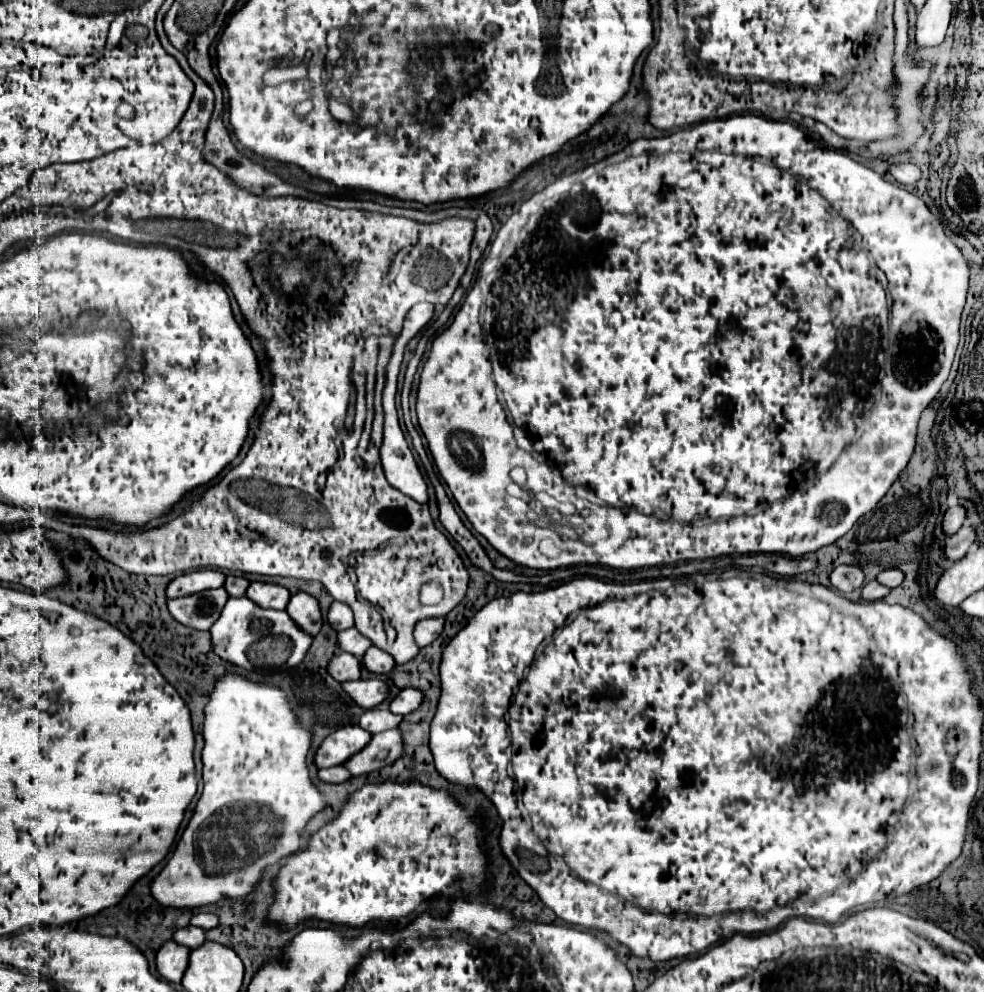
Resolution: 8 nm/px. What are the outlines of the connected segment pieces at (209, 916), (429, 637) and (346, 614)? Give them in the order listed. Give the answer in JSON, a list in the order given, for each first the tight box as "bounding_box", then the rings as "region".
[{"bounding_box":[190,912,218,930],"region":[[[200,912],[200,914],[194,914],[192,920],[190,920],[192,926],[198,926],[202,930],[212,930],[218,926],[218,916],[212,914],[212,912]]]},{"bounding_box":[414,618,444,648],"region":[[[424,618],[424,620],[416,622],[414,642],[420,648],[428,646],[430,642],[434,642],[434,638],[438,638],[438,634],[442,632],[442,626],[444,626],[444,618]]]},{"bounding_box":[328,602,354,632],"region":[[[332,602],[330,610],[328,610],[328,624],[330,624],[336,632],[354,626],[352,610],[350,610],[346,604],[342,604],[342,602]]]}]

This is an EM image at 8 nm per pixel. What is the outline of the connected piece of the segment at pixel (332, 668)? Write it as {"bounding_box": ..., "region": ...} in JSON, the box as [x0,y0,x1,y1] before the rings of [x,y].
{"bounding_box":[326,652,362,682],"region":[[[342,652],[334,658],[330,658],[326,672],[338,682],[346,682],[346,680],[358,680],[362,676],[362,666],[360,666],[360,660],[356,656]]]}

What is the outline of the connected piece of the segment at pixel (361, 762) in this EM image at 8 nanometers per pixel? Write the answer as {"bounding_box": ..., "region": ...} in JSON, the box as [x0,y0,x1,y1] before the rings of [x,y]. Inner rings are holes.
{"bounding_box":[342,730,402,774],"region":[[[386,730],[372,736],[372,740],[352,758],[348,758],[342,766],[352,774],[368,774],[372,770],[380,770],[382,766],[392,764],[402,754],[402,740],[398,730]]]}

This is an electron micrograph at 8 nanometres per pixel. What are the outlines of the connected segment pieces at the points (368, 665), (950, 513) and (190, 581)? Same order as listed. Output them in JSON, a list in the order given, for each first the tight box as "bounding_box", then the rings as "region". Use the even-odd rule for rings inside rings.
[{"bounding_box":[362,646,394,674],"region":[[[370,646],[362,658],[362,666],[370,672],[370,674],[386,674],[392,670],[394,666],[394,658],[384,652],[384,650],[378,650],[376,646]]]},{"bounding_box":[942,504,966,536],"region":[[[960,504],[950,506],[950,508],[946,510],[944,518],[942,518],[942,532],[944,532],[946,536],[952,536],[952,534],[962,526],[964,518],[966,518],[966,510],[964,510]]]},{"bounding_box":[166,570,226,598],"region":[[[202,570],[202,572],[188,572],[182,576],[176,576],[168,588],[166,588],[166,596],[168,598],[180,598],[180,596],[190,596],[202,590],[210,590],[210,588],[220,588],[224,584],[226,576],[218,570]]]}]

